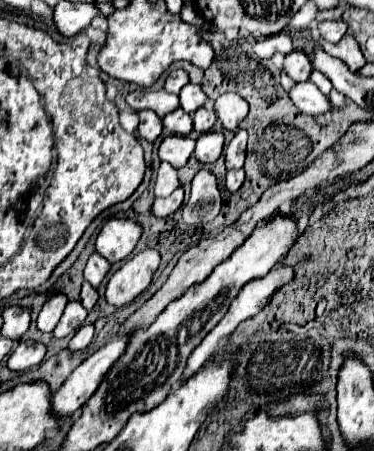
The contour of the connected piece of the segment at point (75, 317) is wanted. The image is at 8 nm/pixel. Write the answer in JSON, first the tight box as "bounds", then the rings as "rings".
{"bounds":[52,300,88,338],"rings":[[[80,300],[68,302],[68,306],[66,306],[66,310],[64,310],[64,314],[62,314],[62,318],[56,324],[56,328],[54,328],[52,334],[56,338],[64,338],[64,336],[72,334],[86,320],[86,316],[88,316],[88,312],[86,312],[86,308],[82,308]]]}

